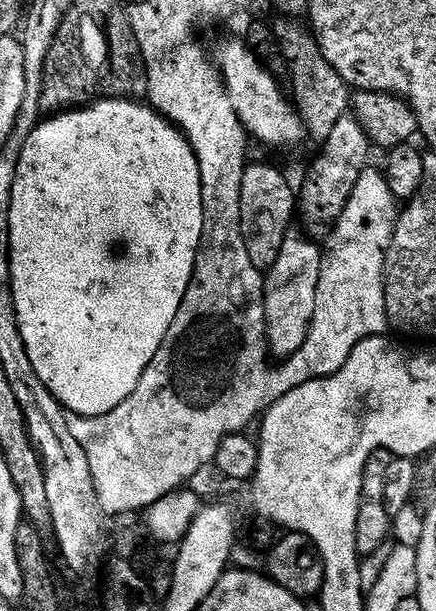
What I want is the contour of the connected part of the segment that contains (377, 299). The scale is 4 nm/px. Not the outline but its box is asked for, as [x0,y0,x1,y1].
[274,167,399,398]

